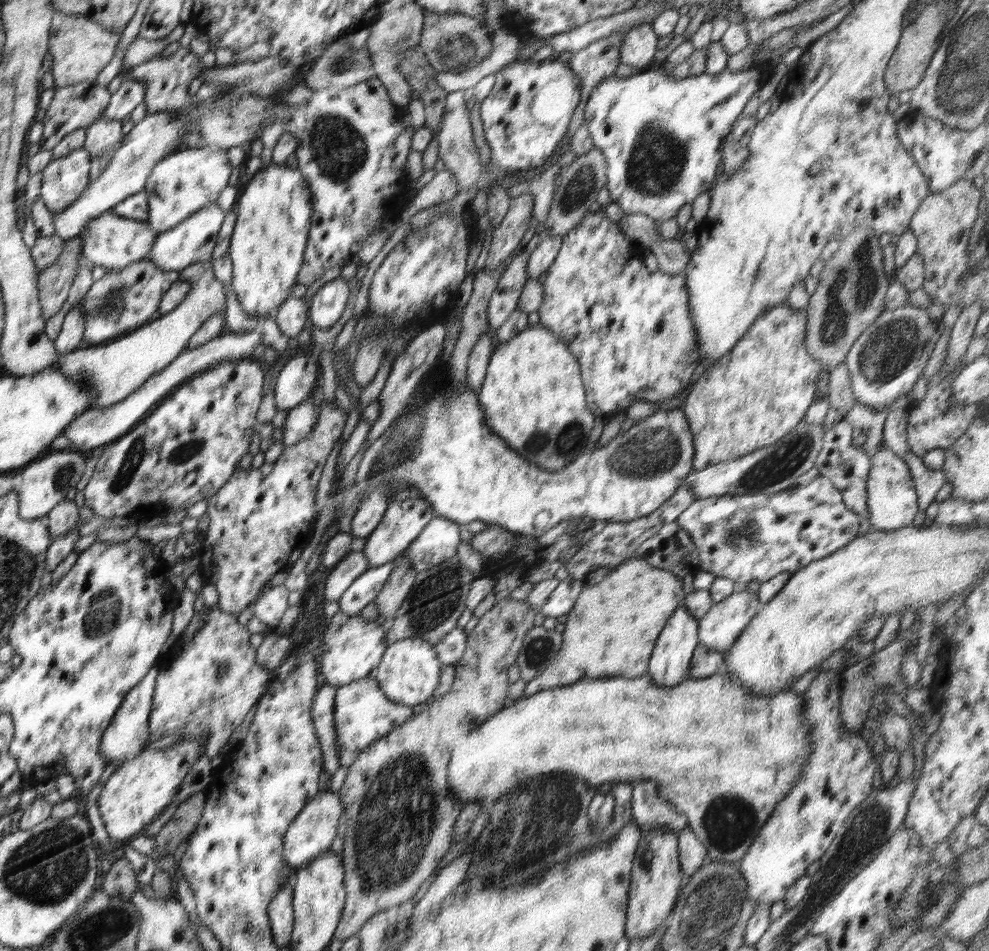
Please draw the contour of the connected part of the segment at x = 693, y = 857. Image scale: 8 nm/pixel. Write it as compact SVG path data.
M685 826L677 836L679 848L679 863L683 876L688 880L708 858L708 852L702 841L694 834L694 831Z

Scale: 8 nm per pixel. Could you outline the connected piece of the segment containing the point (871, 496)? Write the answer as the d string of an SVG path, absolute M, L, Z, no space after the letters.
M883 442L882 446L871 456L871 462L867 480L867 509L871 528L877 531L899 529L910 525L919 506L908 465Z

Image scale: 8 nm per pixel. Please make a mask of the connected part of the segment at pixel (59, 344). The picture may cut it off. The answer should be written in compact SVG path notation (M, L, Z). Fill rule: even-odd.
M80 307L71 308L64 317L61 331L54 344L59 355L80 348L85 331L85 312Z

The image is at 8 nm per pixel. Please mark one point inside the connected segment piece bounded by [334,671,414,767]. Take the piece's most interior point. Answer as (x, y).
(362, 714)

